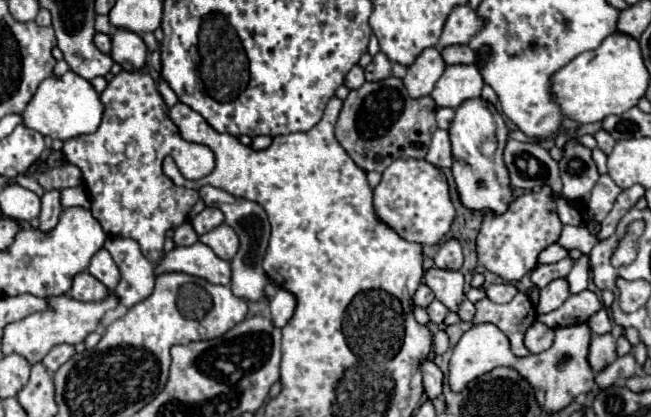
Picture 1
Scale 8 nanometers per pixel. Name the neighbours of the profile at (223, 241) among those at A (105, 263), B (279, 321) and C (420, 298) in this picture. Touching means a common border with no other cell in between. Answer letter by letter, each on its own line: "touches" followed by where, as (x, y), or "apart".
A: apart
B: apart
C: apart

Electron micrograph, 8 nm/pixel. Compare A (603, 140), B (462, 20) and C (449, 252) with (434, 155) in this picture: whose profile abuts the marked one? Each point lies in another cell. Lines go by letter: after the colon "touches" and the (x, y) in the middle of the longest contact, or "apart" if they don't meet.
A: apart
B: apart
C: apart

